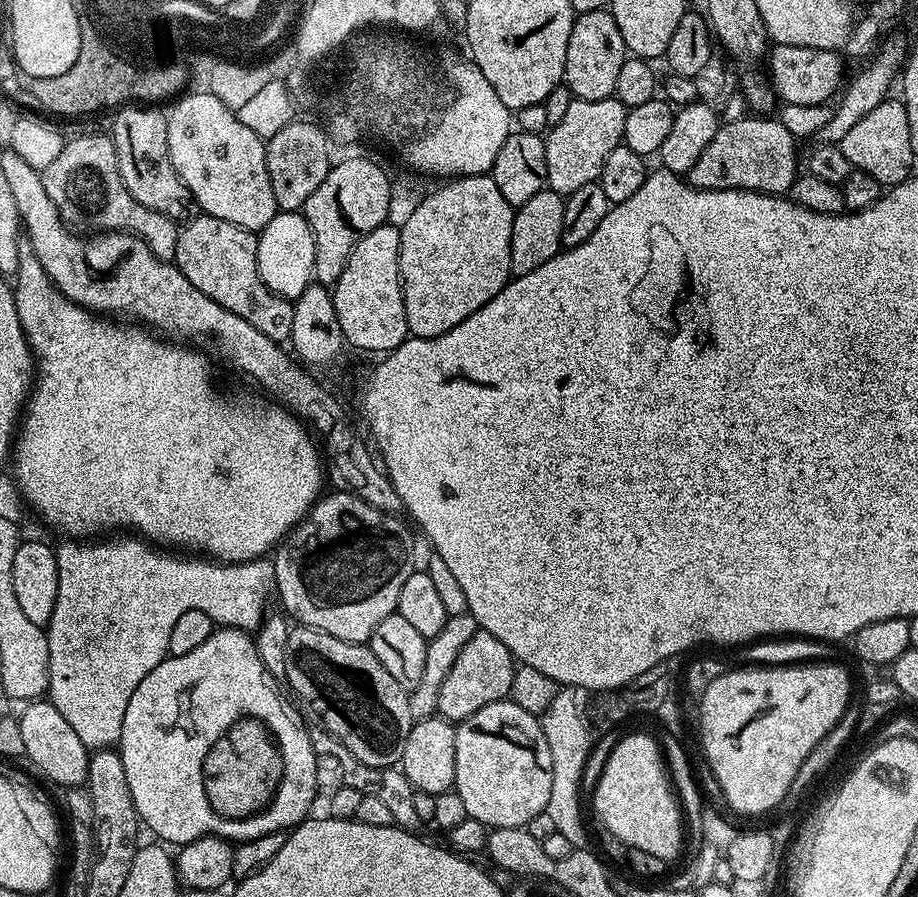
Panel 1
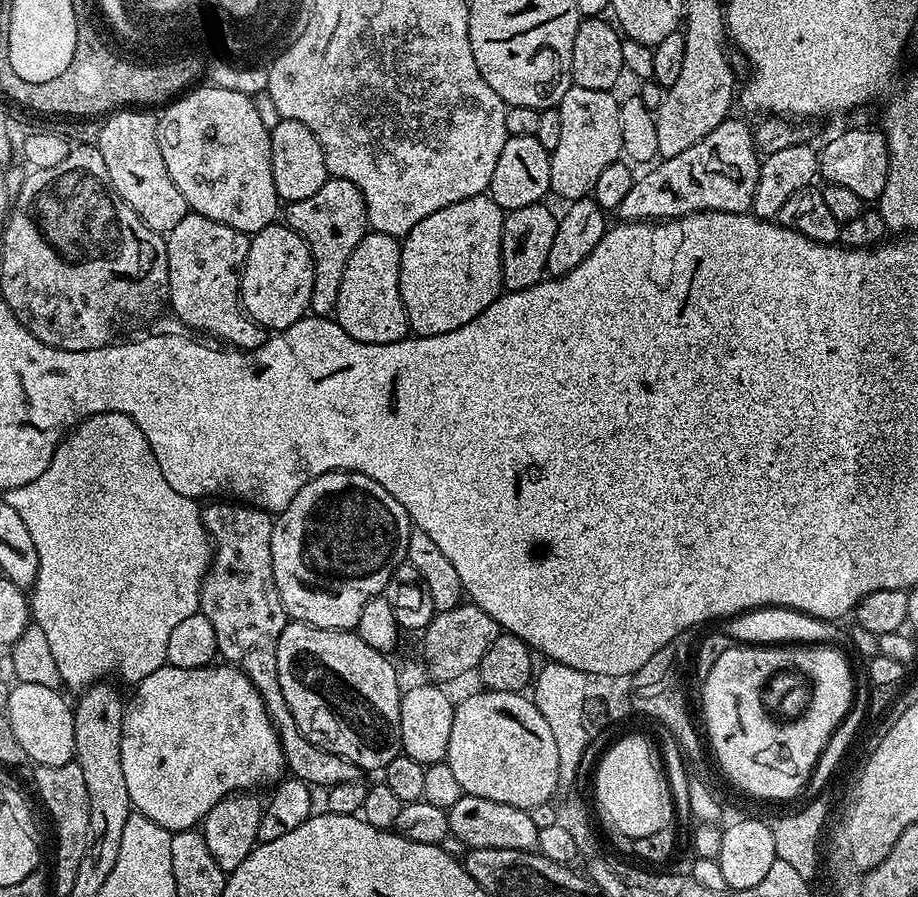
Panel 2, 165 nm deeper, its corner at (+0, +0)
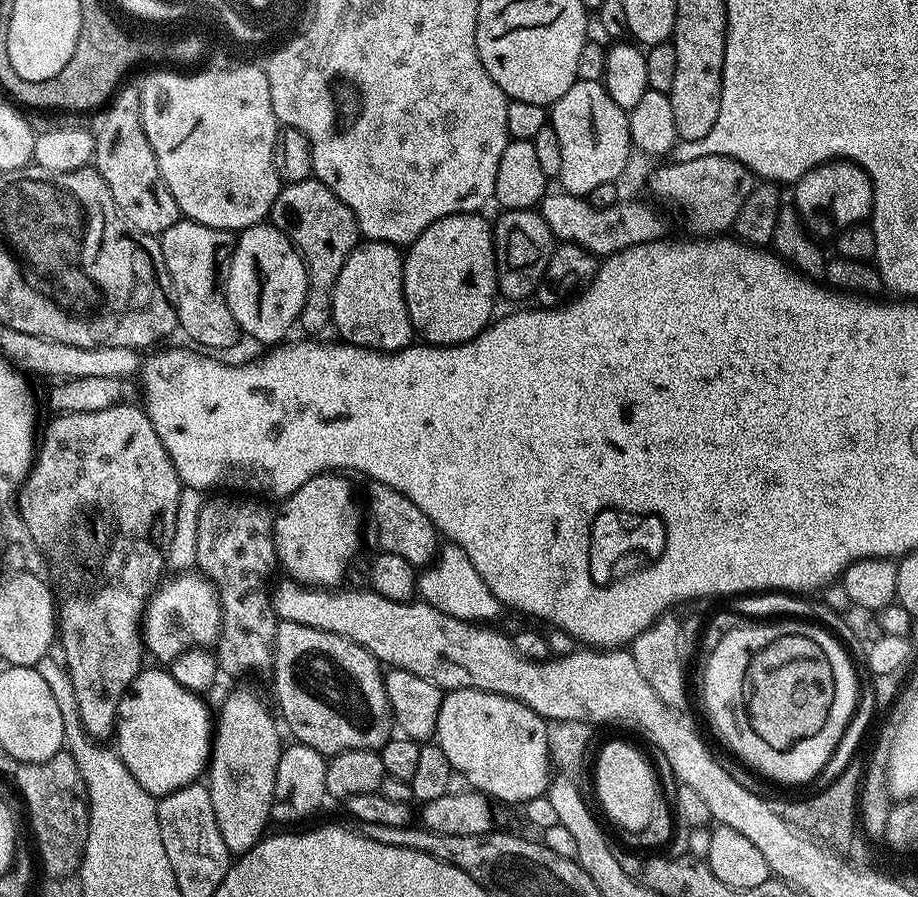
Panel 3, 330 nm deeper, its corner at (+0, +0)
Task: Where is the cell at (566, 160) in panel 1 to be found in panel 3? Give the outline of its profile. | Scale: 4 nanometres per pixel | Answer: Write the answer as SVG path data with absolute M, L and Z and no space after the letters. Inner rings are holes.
M577 79L574 86L570 86L570 90L566 90L566 94L562 94L562 98L558 98L556 104L550 108L550 127L554 130L554 134L558 134L558 147L562 149L562 170L558 177L559 187L567 192L569 196L579 196L587 198L590 190L595 190L598 186L606 186L607 184L619 181L619 176L628 168L628 159L634 153L634 145L632 143L632 135L630 134L630 126L628 125L628 112L622 106L618 106L618 102L614 102L614 98L610 98L610 94L605 90L603 83L598 80L581 80Z

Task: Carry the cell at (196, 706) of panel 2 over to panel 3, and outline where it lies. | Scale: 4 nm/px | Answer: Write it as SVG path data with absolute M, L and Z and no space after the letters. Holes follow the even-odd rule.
M160 666L145 667L130 682L122 702L118 706L116 715L116 731L114 733L115 751L119 752L122 762L134 774L139 784L157 798L169 796L174 790L178 790L187 784L197 783L205 775L210 764L212 745L214 741L214 716L208 713L204 705L203 695L186 690L186 686L178 686L174 682L171 671Z

